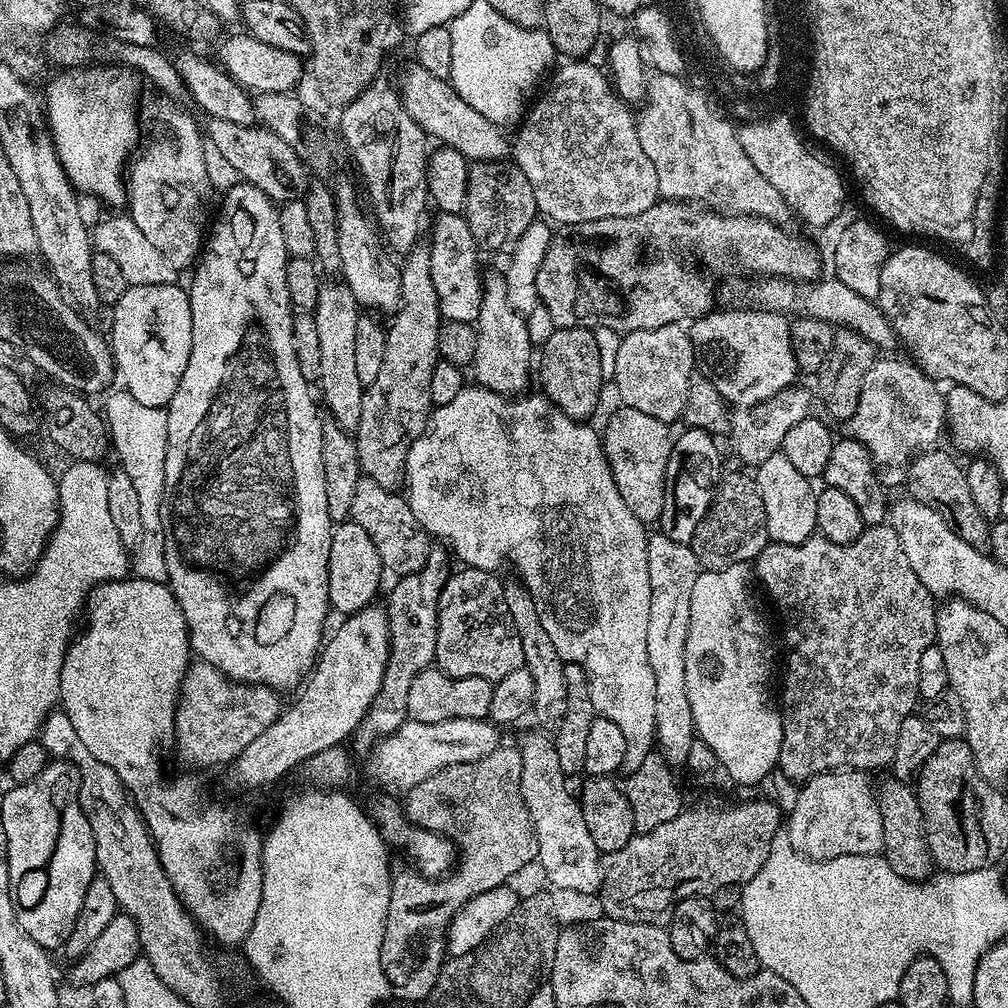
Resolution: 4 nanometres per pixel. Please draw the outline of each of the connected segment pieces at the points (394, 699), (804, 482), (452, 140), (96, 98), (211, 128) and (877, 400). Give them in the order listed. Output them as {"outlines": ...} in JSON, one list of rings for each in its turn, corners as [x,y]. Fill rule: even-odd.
{"outlines":[[[[429,552],[428,564],[423,571],[400,582],[393,590],[392,598],[386,603],[390,635],[388,665],[380,693],[374,698],[358,729],[358,737],[360,736],[361,742],[368,744],[367,746],[375,745],[385,736],[394,734],[403,726],[404,721],[409,719],[410,686],[414,686],[414,680],[420,674],[433,667],[436,659],[436,639],[440,630],[442,593],[450,576],[450,571],[448,572],[447,566],[444,565],[449,553],[444,552]]],[[[783,451],[770,454],[766,462],[759,464],[755,469],[754,479],[762,494],[762,504],[766,506],[769,541],[778,544],[804,544],[810,537],[817,535],[817,489],[812,489],[813,481],[801,474],[792,465],[790,458],[784,456]]],[[[411,67],[405,70],[404,77],[398,83],[398,91],[408,113],[418,122],[425,136],[433,141],[440,140],[436,142],[443,147],[458,150],[468,162],[495,162],[507,152],[509,155],[510,140],[504,137],[507,136],[505,129],[490,122],[490,119],[484,118],[469,103],[464,102],[448,80],[430,74],[430,70],[425,68]]],[[[111,67],[108,71],[100,68],[74,70],[62,75],[54,81],[46,96],[46,119],[56,143],[56,152],[60,155],[68,177],[72,179],[72,187],[85,196],[94,196],[97,200],[108,204],[125,203],[126,200],[126,168],[124,163],[140,136],[140,128],[136,125],[136,80],[131,71]]],[[[208,116],[205,121],[202,128],[211,147],[213,144],[220,151],[221,158],[240,175],[243,183],[262,190],[262,194],[266,194],[273,202],[303,200],[308,195],[310,169],[303,155],[290,146],[290,142],[263,126],[235,124],[213,116]]],[[[911,359],[875,361],[874,367],[866,374],[864,393],[858,402],[858,410],[850,421],[851,439],[862,442],[872,455],[872,463],[878,469],[880,483],[889,489],[896,488],[907,476],[914,464],[914,457],[921,453],[935,449],[940,435],[945,435],[948,409],[946,396],[939,392],[937,381],[933,380],[920,369]]]]}

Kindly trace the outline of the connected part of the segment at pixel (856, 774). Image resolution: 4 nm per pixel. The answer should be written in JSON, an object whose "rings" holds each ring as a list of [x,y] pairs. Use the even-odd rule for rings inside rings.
{"rings":[[[841,770],[839,772],[823,772],[803,781],[800,793],[792,804],[792,813],[786,816],[786,831],[796,852],[801,852],[809,860],[829,860],[846,854],[862,854],[875,856],[883,853],[884,831],[882,830],[882,814],[876,804],[876,797],[868,792],[868,780],[863,771]]]}

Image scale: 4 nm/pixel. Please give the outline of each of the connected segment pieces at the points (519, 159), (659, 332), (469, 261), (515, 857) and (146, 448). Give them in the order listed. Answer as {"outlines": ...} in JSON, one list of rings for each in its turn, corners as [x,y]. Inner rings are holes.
{"outlines":[[[[572,58],[564,62],[562,66],[560,64],[551,77],[551,80],[553,79],[552,89],[536,105],[533,103],[527,109],[522,123],[514,132],[516,133],[516,140],[514,136],[515,167],[530,182],[530,186],[533,187],[539,215],[547,218],[549,221],[557,220],[558,223],[564,224],[563,226],[581,224],[582,222],[594,222],[598,218],[626,218],[634,214],[642,214],[646,210],[650,210],[661,199],[661,194],[658,190],[658,174],[654,170],[654,162],[650,162],[650,158],[646,156],[646,150],[642,150],[642,142],[638,142],[638,134],[636,133],[637,117],[634,115],[634,112],[632,116],[631,110],[628,109],[631,107],[620,99],[613,81],[606,75],[605,69],[603,72],[602,69],[595,68],[592,64],[587,64],[588,62],[584,58]]],[[[683,323],[667,324],[654,330],[637,332],[634,340],[636,340],[634,355],[640,360],[640,384],[636,384],[636,376],[632,376],[632,400],[636,400],[636,404],[640,404],[642,414],[650,414],[650,418],[658,418],[665,422],[679,421],[688,402],[690,382],[698,368],[696,348],[692,345],[689,329]]],[[[441,215],[436,228],[436,241],[432,244],[432,256],[427,257],[434,278],[434,290],[438,294],[440,314],[445,321],[466,322],[475,325],[480,319],[480,307],[484,302],[484,285],[480,272],[478,245],[463,215]]],[[[501,746],[494,750],[494,754],[478,762],[446,766],[446,770],[438,770],[438,774],[426,778],[426,782],[418,782],[418,786],[406,793],[408,821],[417,828],[436,832],[452,841],[458,859],[452,871],[443,878],[421,876],[415,870],[392,876],[382,966],[389,989],[398,999],[423,1002],[435,993],[440,982],[440,970],[446,963],[448,927],[455,915],[480,892],[507,885],[512,880],[511,876],[518,875],[531,860],[533,863],[537,859],[536,831],[520,789],[523,765],[519,747]]],[[[120,390],[120,393],[108,404],[106,423],[111,447],[134,472],[132,476],[137,481],[137,487],[146,494],[158,491],[160,482],[166,474],[168,475],[167,468],[170,460],[170,429],[167,411],[164,408],[142,406],[138,398],[134,398],[126,390]]]]}

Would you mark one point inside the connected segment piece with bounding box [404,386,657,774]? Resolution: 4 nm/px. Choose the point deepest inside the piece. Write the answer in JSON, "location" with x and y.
{"location":[498,478]}

